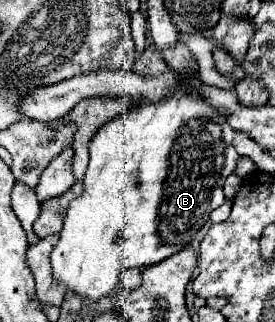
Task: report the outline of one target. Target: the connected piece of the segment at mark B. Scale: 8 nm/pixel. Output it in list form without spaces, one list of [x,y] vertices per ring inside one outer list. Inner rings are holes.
[[[177,91],[177,93],[165,97],[163,101],[157,101],[157,103],[143,101],[143,105],[131,107],[121,117],[115,117],[115,121],[109,121],[107,125],[103,125],[103,129],[99,129],[99,133],[95,133],[95,139],[91,139],[89,143],[90,160],[85,179],[83,179],[83,192],[69,203],[58,243],[51,253],[53,279],[57,283],[65,285],[67,293],[75,293],[79,297],[99,301],[101,297],[105,297],[105,295],[109,295],[111,291],[117,289],[119,275],[121,275],[123,269],[127,269],[127,267],[143,269],[143,267],[149,267],[149,265],[157,265],[163,259],[179,253],[181,249],[185,249],[193,241],[197,231],[209,221],[209,213],[225,201],[223,183],[225,183],[227,175],[231,175],[235,171],[235,165],[239,161],[239,153],[235,151],[235,147],[231,143],[233,133],[235,131],[229,127],[227,119],[221,113],[215,113],[215,109],[207,101],[199,99],[199,95],[195,95],[195,93],[181,93],[181,91]]]

